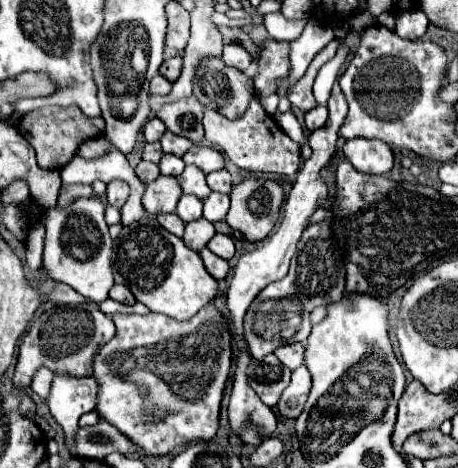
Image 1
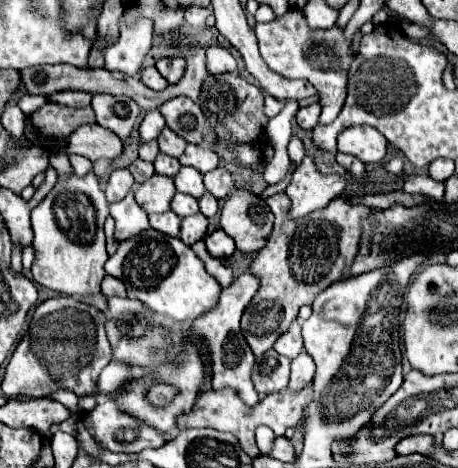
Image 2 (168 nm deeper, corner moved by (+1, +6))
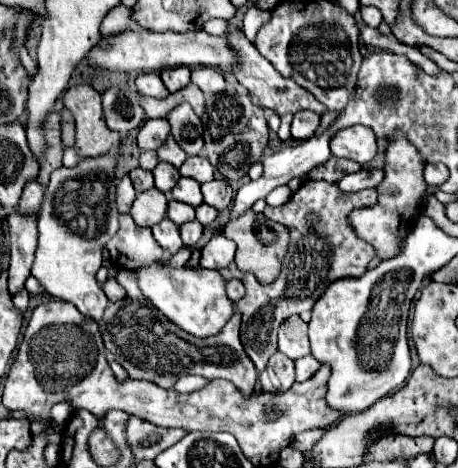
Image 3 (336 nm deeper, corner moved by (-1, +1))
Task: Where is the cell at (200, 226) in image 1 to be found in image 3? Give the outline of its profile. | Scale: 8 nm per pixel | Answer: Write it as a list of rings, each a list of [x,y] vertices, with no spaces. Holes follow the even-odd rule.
[[[188,221],[188,223],[182,223],[180,225],[180,235],[182,235],[182,241],[184,245],[192,247],[198,243],[198,239],[202,237],[202,231],[204,227],[200,225],[200,221]]]

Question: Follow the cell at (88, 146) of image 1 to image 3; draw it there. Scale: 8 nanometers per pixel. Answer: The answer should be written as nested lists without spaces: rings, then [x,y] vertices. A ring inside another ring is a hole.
[[[88,83],[74,85],[62,95],[64,107],[76,119],[74,151],[80,157],[100,157],[120,145],[120,135],[110,131],[102,117],[102,95]]]

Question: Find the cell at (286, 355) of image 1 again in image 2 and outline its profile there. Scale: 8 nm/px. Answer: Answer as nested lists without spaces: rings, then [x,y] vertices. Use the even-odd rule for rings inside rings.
[[[292,322],[290,324],[290,328],[276,340],[274,350],[278,354],[286,356],[286,358],[296,358],[304,350],[302,334],[300,334],[300,322]]]

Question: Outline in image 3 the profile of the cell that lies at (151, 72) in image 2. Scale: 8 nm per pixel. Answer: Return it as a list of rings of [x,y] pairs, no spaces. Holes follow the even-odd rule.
[[[140,73],[136,77],[136,87],[142,95],[148,95],[148,97],[162,99],[168,95],[168,89],[164,89],[164,83],[160,81],[158,73]]]

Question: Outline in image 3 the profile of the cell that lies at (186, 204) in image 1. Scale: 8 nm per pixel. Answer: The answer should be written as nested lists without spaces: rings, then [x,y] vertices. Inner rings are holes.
[[[170,199],[170,203],[168,203],[168,219],[172,219],[176,225],[182,225],[186,221],[192,221],[192,219],[196,219],[194,217],[194,207],[184,205],[182,201]]]

